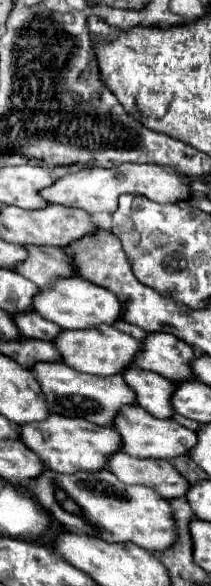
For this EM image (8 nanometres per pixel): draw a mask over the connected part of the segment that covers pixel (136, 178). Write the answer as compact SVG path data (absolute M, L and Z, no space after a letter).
M122 163L112 169L104 167L84 167L76 173L68 173L54 181L50 187L40 191L40 197L44 197L48 203L60 203L68 207L84 209L86 213L114 213L118 207L118 197L124 193L138 193L146 195L148 199L156 203L178 203L186 197L190 197L190 187L182 181L182 177L160 165L136 165L136 163Z

